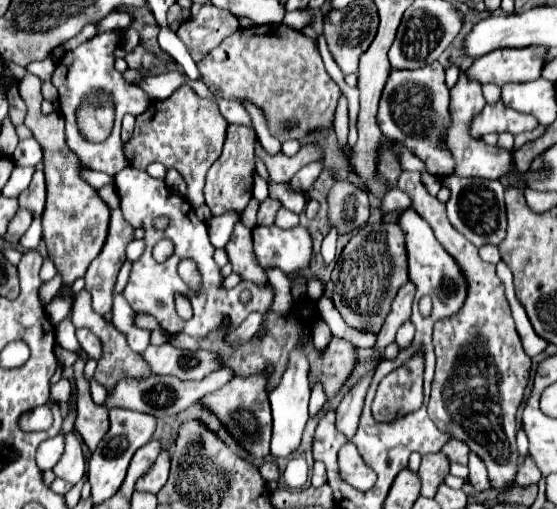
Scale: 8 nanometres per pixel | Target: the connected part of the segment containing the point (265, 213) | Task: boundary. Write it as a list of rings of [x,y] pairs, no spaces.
[[[266,198],[262,204],[260,204],[260,210],[258,210],[258,224],[274,224],[274,218],[276,218],[276,212],[280,210],[280,202],[278,200],[272,200],[272,198]]]

